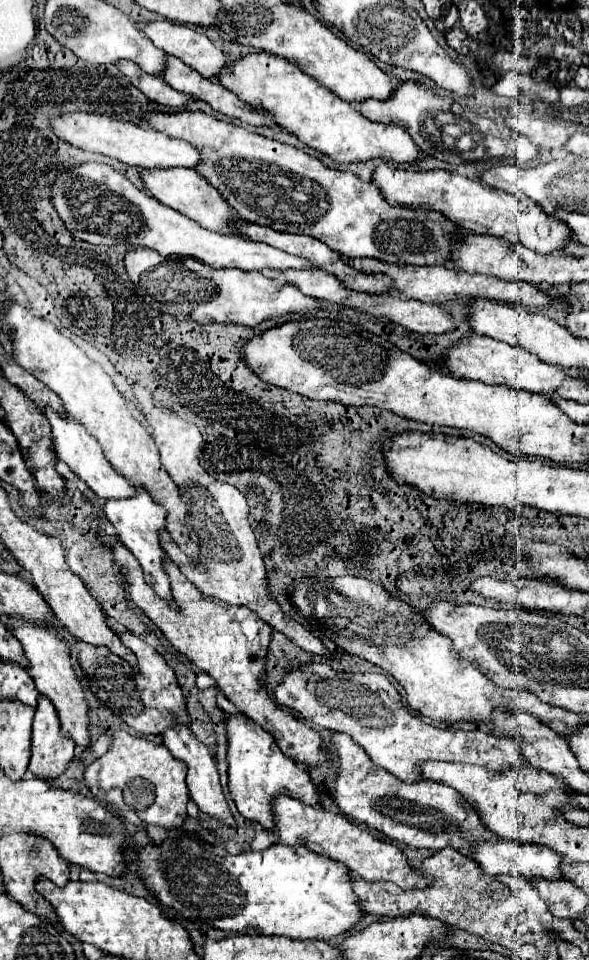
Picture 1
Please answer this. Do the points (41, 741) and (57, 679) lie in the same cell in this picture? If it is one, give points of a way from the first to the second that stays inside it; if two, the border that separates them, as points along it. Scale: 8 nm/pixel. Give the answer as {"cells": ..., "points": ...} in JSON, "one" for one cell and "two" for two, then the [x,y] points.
{"cells":"two","points":[[41,694],[45,695],[56,708],[61,732],[68,736],[68,739],[74,740],[77,749]]}

